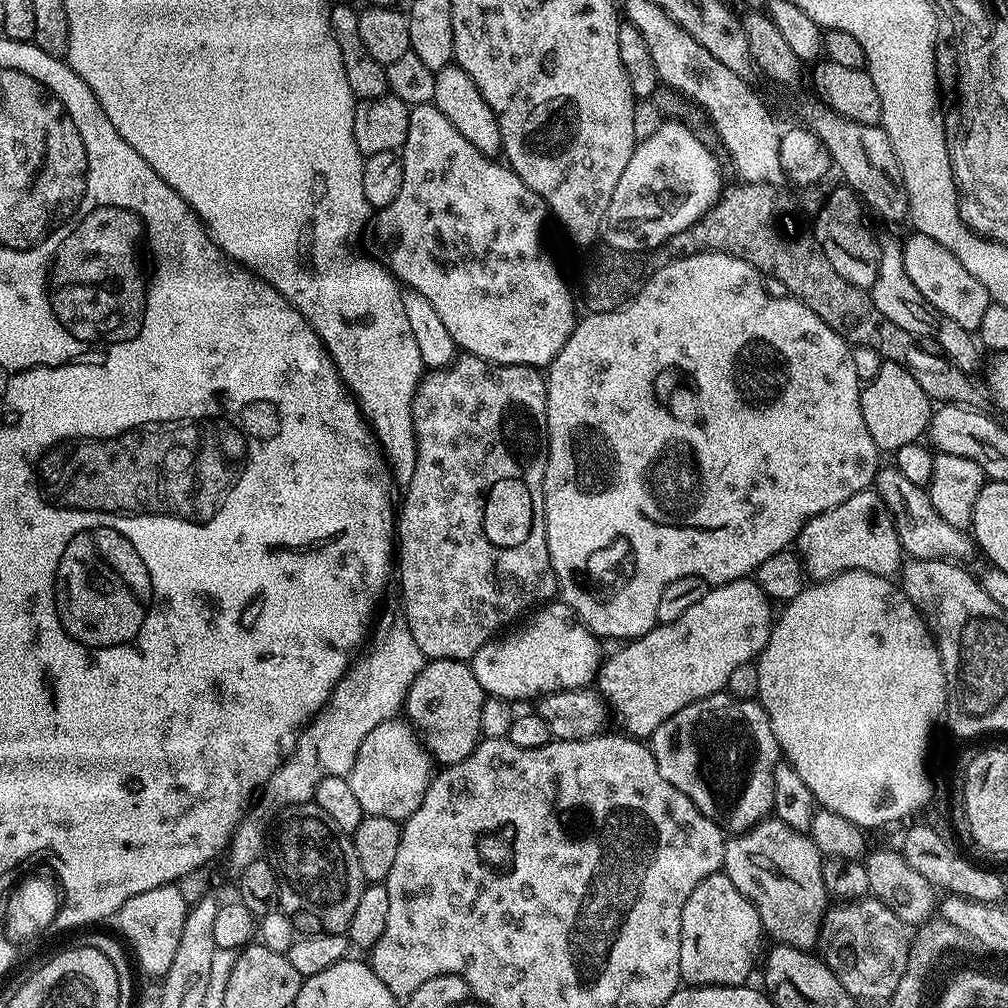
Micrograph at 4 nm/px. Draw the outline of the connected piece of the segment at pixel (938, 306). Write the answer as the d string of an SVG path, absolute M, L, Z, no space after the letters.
M913 231L911 235L899 255L906 266L910 282L918 286L918 294L922 294L922 298L926 298L926 302L930 302L934 310L946 314L950 322L958 322L962 330L973 334L979 333L982 317L990 303L986 286L982 286L978 278L971 276L966 271L966 266L962 266L962 262L958 262L958 258L954 258L954 254L946 250L946 246L941 246L934 242L934 238L918 231Z

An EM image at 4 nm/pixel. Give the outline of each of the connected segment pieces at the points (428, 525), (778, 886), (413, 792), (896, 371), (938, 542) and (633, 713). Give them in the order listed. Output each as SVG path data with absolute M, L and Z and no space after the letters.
M467 354L461 355L447 368L429 371L416 388L412 399L412 425L416 431L416 469L407 481L408 493L404 496L404 509L401 512L399 509L398 512L394 536L398 541L398 558L400 554L400 596L404 599L402 620L414 642L418 642L418 650L422 650L428 660L471 661L472 656L486 641L507 629L504 628L507 624L515 625L529 610L557 599L556 575L546 546L544 521L544 475L548 461L547 389L541 369L532 368L528 364L491 364L488 360Z
M765 818L753 823L747 830L733 835L724 845L723 873L738 886L740 893L756 907L760 915L760 926L765 933L773 936L776 944L788 944L792 948L812 950L820 938L820 923L824 919L830 897L822 882L822 853L807 832L799 832L786 822Z
M393 718L374 726L374 730L366 734L362 746L358 746L352 773L346 778L350 782L350 790L354 790L354 798L358 798L358 806L362 806L364 813L403 822L410 814L414 814L414 810L418 810L418 806L422 806L422 798L433 775L433 761L418 743L417 737L410 731L409 725L403 719Z
M883 361L881 368L872 376L872 381L865 383L860 389L860 405L862 418L866 421L866 430L870 430L870 438L874 438L874 446L881 453L894 454L902 446L917 443L920 436L929 431L934 411L933 401L929 400L926 390L918 386L914 374L898 362Z
M895 466L881 467L877 471L874 490L882 498L890 518L894 522L894 530L898 534L901 549L914 560L943 560L960 558L963 552L973 551L974 540L967 531L950 526L934 510L934 502L930 502L927 491L914 482L909 482Z
M745 578L735 580L729 584L716 584L709 587L707 594L702 598L702 602L690 606L690 610L686 610L686 614L682 614L682 618L674 618L674 622L669 624L657 624L656 627L649 630L645 636L638 636L634 640L627 641L612 657L605 659L600 665L598 673L598 691L604 699L605 705L616 715L616 720L621 724L623 731L633 738L650 738L655 731L678 710L682 710L684 706L694 703L696 700L704 699L708 695L723 693L730 682L730 674L734 670L738 670L738 666L753 663L759 657L760 652L766 646L766 642L772 633L773 622L770 618L771 603L768 596L756 585L755 579Z

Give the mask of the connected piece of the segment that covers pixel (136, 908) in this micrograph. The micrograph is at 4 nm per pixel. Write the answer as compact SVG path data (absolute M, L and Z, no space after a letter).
M174 883L146 890L146 894L134 894L134 898L116 911L116 928L132 943L131 955L138 968L140 963L146 975L162 978L170 970L170 962L174 962L174 954L178 950L178 941L182 939L182 926L186 922L189 907Z

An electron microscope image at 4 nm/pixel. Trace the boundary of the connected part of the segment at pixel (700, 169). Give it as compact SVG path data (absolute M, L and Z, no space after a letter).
M666 122L658 134L637 143L630 162L626 162L626 170L622 170L622 178L618 178L618 186L614 189L614 198L610 198L608 215L604 217L603 239L608 239L607 247L623 252L655 250L667 244L674 234L686 230L686 226L698 222L700 216L706 215L715 206L721 191L720 164L715 154L690 129Z

